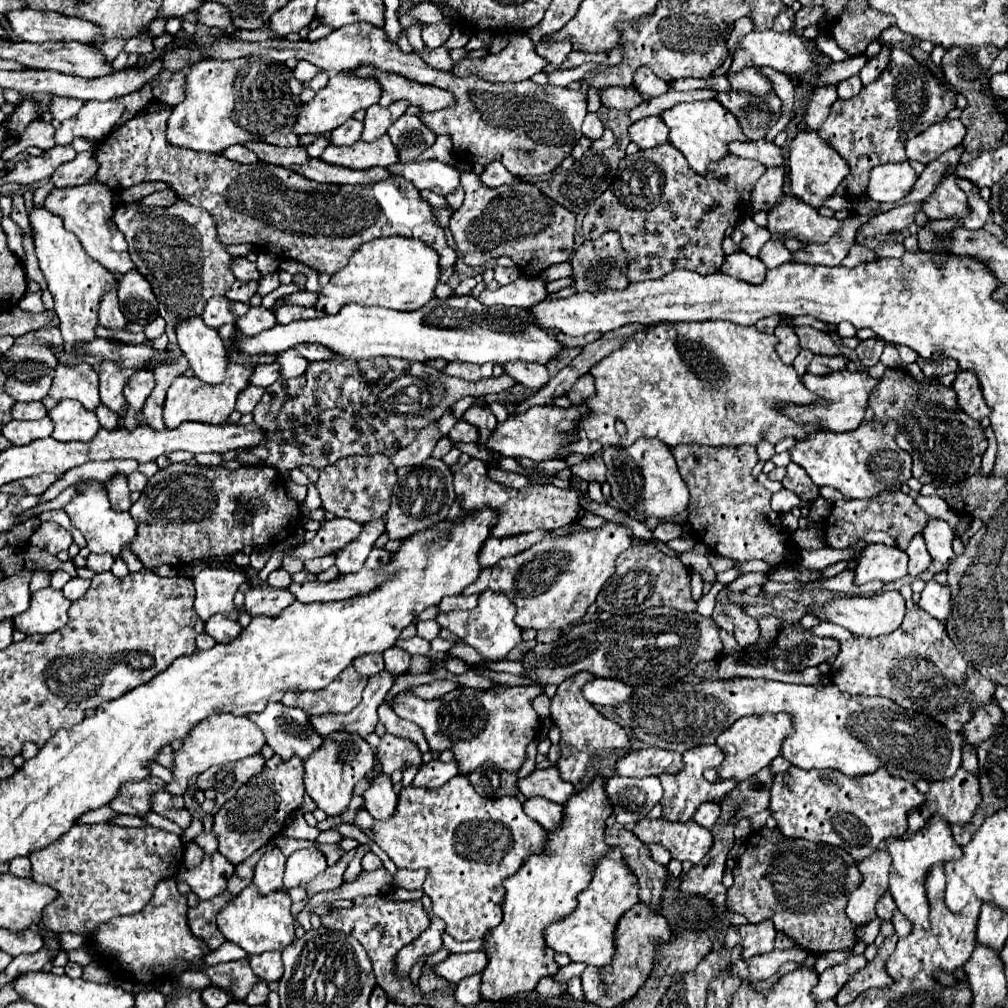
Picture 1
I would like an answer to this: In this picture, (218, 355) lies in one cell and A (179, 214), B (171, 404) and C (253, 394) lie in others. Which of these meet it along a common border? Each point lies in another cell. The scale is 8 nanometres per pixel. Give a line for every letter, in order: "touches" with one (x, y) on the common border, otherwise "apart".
A: touches (177, 340)
B: touches (218, 381)
C: apart

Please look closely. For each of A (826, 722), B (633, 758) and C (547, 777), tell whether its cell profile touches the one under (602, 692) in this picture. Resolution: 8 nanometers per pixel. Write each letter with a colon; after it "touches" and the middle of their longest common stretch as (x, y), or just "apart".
A: touches (627, 700)
B: apart
C: apart

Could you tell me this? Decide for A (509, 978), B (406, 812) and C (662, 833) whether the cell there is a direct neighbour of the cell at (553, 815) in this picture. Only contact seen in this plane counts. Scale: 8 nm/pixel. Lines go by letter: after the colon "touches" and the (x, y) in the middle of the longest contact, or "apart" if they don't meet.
A: touches (562, 821)
B: touches (534, 819)
C: apart

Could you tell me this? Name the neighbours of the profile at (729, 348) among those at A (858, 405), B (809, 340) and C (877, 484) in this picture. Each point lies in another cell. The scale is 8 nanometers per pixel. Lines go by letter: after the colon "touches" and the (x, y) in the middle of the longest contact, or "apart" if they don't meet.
A: touches (803, 405)
B: apart
C: touches (811, 434)

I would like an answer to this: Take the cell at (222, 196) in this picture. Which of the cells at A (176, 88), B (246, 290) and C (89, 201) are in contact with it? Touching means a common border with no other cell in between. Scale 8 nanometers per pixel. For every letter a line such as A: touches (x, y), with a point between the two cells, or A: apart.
A: touches (163, 102)
B: apart
C: touches (106, 184)

